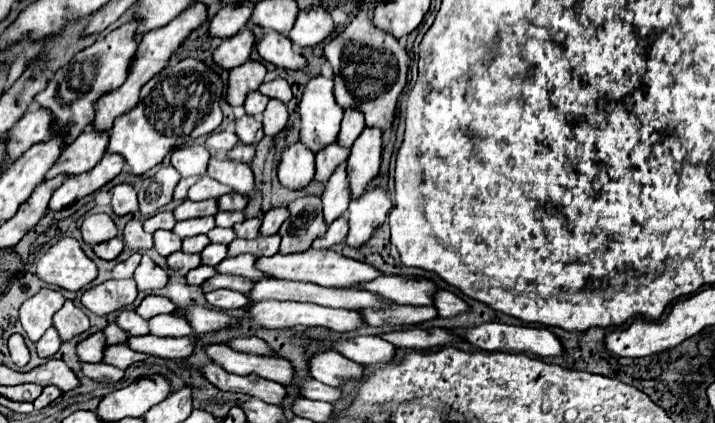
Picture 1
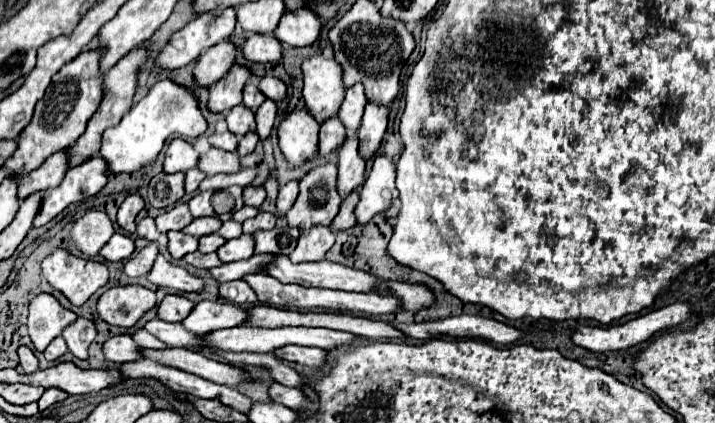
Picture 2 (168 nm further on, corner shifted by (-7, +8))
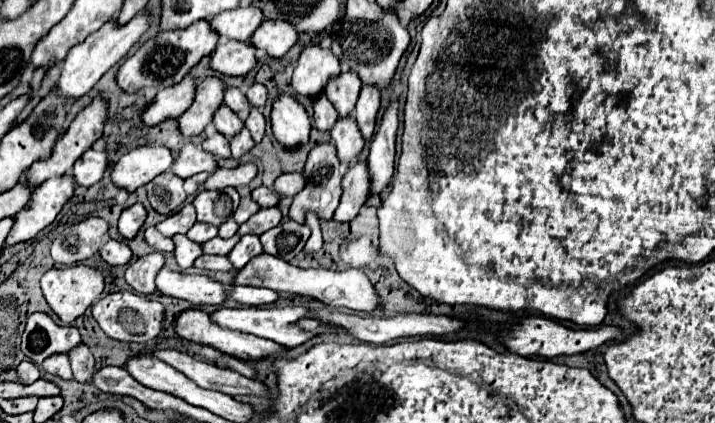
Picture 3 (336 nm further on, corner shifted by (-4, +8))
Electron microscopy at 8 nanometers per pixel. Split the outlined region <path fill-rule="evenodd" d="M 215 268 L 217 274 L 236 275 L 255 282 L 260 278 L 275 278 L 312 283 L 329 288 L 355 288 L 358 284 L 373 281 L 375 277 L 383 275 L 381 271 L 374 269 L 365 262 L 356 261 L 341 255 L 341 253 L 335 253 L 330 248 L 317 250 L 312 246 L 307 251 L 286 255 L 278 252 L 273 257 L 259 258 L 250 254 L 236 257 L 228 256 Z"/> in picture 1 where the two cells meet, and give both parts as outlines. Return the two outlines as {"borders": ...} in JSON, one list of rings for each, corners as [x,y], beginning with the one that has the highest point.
{"borders":[[[[312,246],[307,251],[282,254],[276,253],[273,257],[260,257],[256,263],[257,269],[272,275],[275,279],[287,279],[290,281],[306,282],[329,288],[355,288],[358,284],[375,280],[375,277],[383,275],[377,269],[365,262],[356,261],[352,258],[335,253],[328,249],[314,249]]],[[[244,254],[236,257],[228,256],[224,261],[216,265],[217,274],[236,275],[245,277],[251,281],[258,281],[260,278],[272,278],[272,275],[257,269],[257,261],[259,257],[250,254]]]]}

